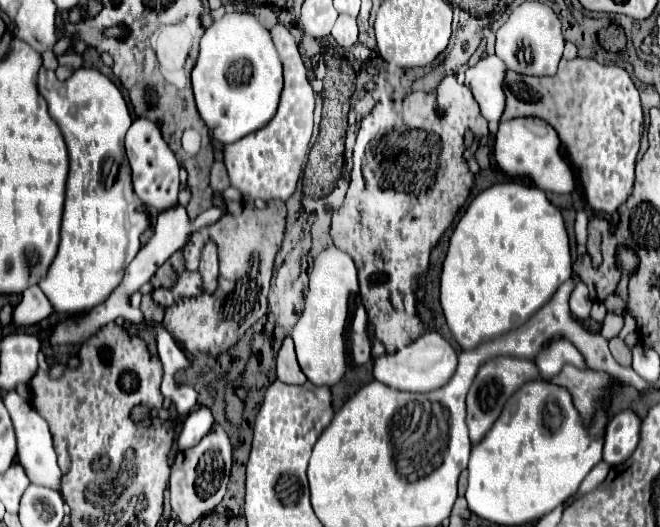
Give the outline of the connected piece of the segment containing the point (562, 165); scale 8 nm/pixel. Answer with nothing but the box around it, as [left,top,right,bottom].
[493,118,575,194]

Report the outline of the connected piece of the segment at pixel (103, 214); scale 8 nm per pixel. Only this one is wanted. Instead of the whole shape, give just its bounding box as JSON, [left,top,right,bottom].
[39,68,139,314]

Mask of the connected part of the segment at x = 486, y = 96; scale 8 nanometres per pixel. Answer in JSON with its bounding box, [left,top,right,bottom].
[465,56,505,134]

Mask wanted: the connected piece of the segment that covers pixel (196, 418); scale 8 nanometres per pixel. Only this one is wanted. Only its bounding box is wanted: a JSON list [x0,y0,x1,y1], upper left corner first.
[179,406,215,450]

